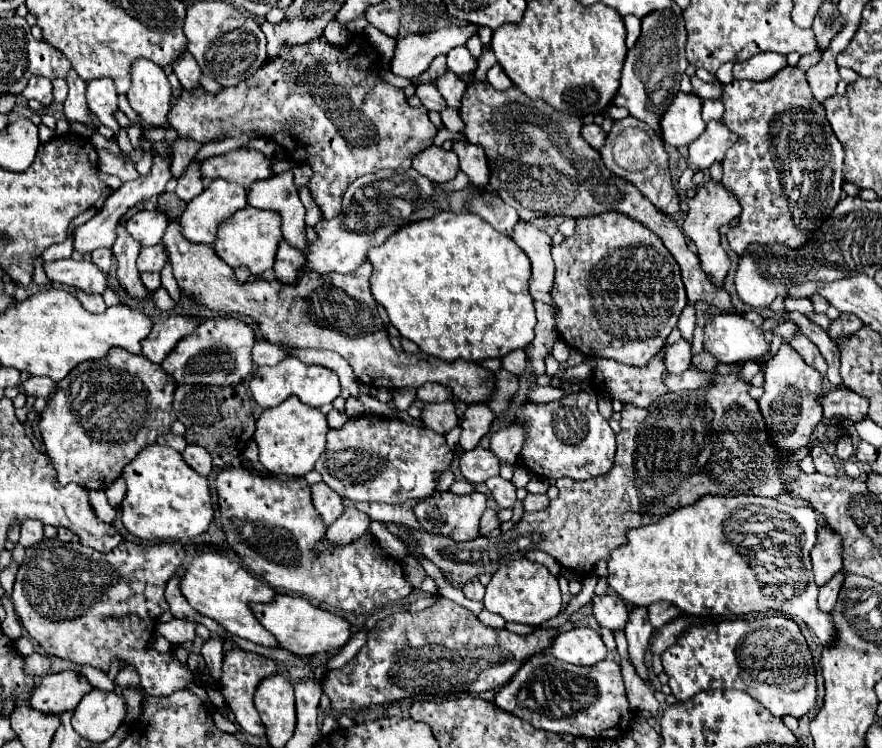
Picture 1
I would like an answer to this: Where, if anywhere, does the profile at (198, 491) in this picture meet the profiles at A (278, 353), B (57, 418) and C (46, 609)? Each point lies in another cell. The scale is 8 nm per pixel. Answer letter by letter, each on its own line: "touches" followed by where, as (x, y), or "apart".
A: apart
B: touches (136, 456)
C: touches (160, 541)

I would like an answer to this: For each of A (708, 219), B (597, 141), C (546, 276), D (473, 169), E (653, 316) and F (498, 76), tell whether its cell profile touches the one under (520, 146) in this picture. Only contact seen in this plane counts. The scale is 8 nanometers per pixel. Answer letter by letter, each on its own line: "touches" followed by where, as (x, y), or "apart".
A: touches (707, 272)
B: touches (586, 140)
C: touches (526, 220)
D: touches (485, 158)
E: touches (650, 231)
F: touches (498, 89)

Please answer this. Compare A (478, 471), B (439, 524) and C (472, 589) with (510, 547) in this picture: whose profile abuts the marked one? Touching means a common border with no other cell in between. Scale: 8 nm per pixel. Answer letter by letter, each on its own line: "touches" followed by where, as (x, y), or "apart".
A: apart
B: touches (450, 536)
C: touches (469, 580)

